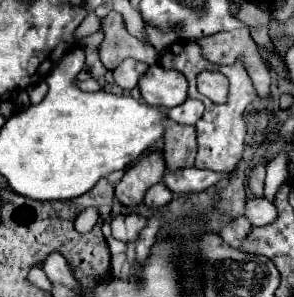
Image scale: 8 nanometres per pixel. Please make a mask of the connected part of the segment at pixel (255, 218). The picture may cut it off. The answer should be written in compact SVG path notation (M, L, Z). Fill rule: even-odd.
M251 198L245 204L245 218L253 226L265 226L277 218L277 208L267 198Z

